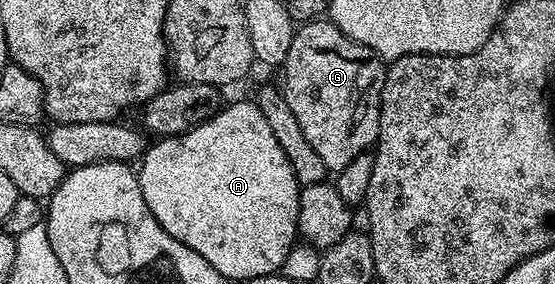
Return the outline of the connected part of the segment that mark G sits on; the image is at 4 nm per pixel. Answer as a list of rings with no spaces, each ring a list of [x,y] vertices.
[[[317,17],[311,22],[302,23],[297,26],[294,33],[294,41],[290,41],[290,53],[286,53],[286,61],[282,68],[282,74],[284,74],[282,90],[286,97],[286,105],[290,105],[290,113],[294,113],[294,118],[297,119],[298,125],[306,137],[306,141],[310,141],[310,146],[318,152],[318,157],[322,157],[322,165],[326,165],[329,172],[335,173],[346,169],[346,165],[350,165],[350,161],[354,161],[354,157],[358,157],[363,151],[369,150],[380,135],[380,94],[382,93],[382,85],[384,84],[385,70],[385,60],[375,55],[370,49],[366,49],[366,45],[362,45],[358,41],[346,37],[346,33],[342,33],[342,29],[338,29],[327,18]]]

